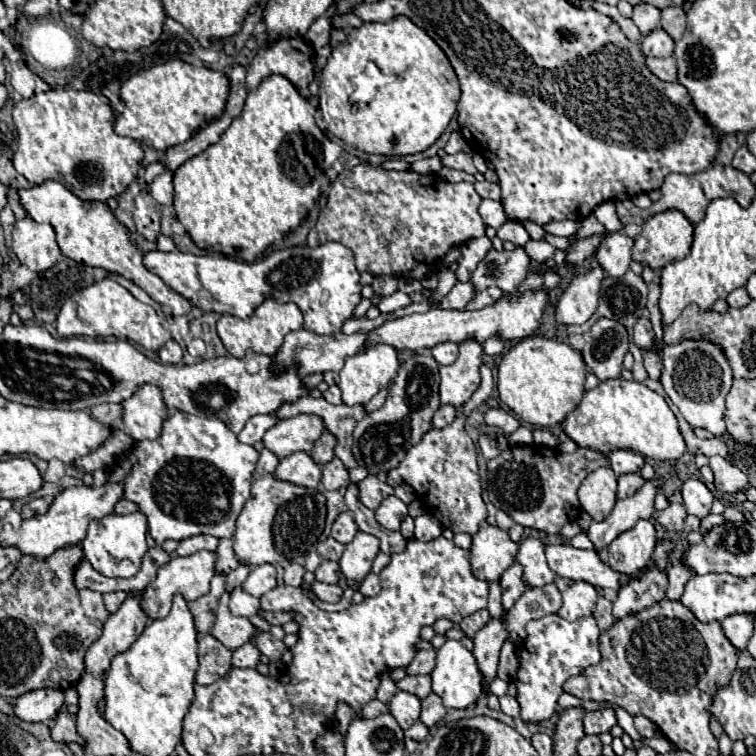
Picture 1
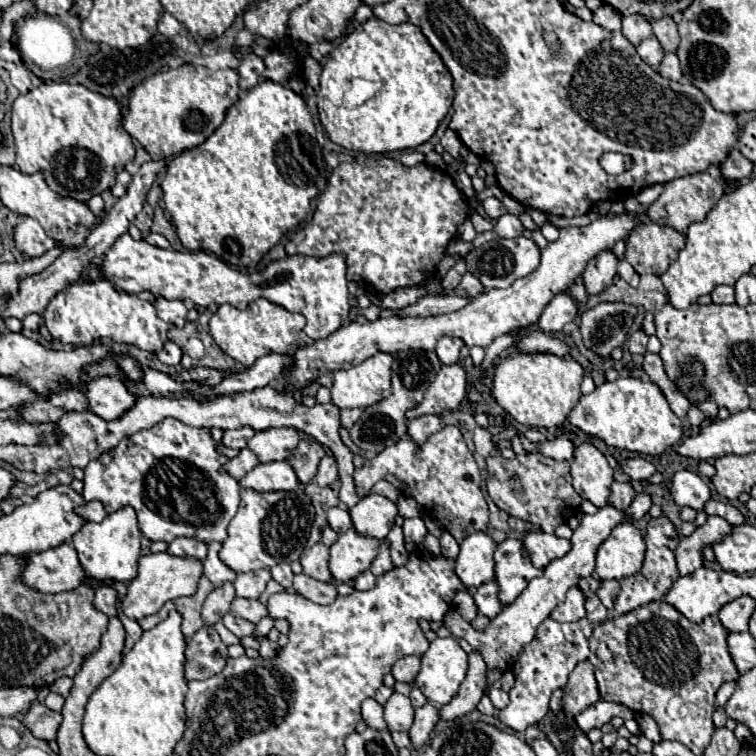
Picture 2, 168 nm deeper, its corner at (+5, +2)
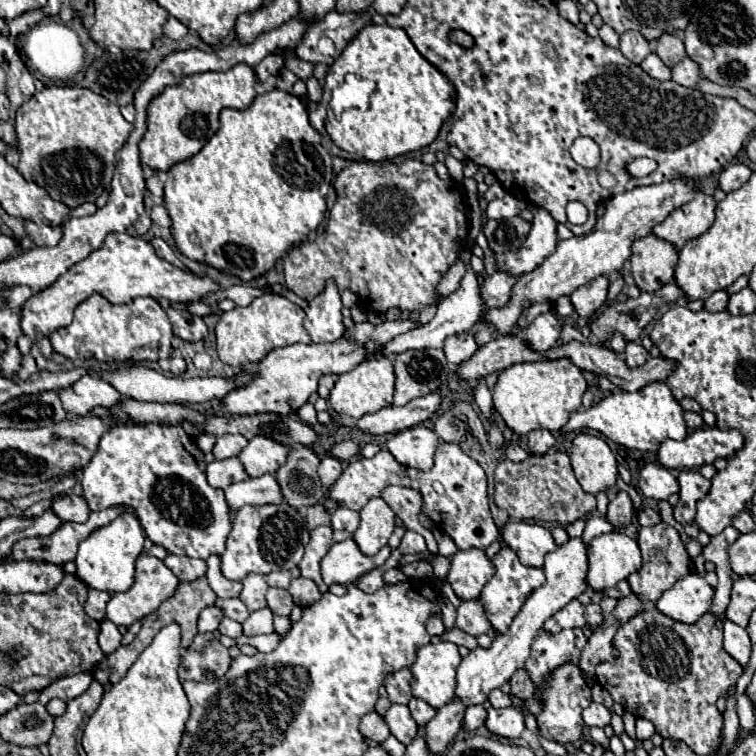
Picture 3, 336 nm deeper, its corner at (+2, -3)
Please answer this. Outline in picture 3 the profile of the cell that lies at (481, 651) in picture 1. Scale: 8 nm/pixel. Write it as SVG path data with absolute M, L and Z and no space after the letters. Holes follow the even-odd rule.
M451 701L437 709L437 715L425 725L425 743L429 753L441 755L447 749L447 745L455 739L461 729L463 713L465 709L461 709L457 701Z

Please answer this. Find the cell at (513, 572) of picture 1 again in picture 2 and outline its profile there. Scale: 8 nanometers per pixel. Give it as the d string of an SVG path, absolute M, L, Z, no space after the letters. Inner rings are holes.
M490 580L490 582L482 584L482 586L478 586L476 592L472 592L472 596L474 596L474 602L476 602L480 614L484 614L488 618L498 616L498 612L502 610L502 602L498 598L498 584L496 584L496 580Z

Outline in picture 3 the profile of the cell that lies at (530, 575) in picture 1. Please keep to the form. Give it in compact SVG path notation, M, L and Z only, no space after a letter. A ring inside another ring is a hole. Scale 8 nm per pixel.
M503 545L497 555L491 559L493 567L495 567L495 573L493 577L487 581L487 585L483 587L481 595L479 595L479 601L483 603L485 607L485 615L493 627L495 633L505 633L513 621L513 617L519 613L519 609L523 607L523 603L527 601L527 597L545 583L545 575L543 575L543 569L537 569L537 567L527 567L527 565L521 565L521 561L517 559L517 555L507 547Z

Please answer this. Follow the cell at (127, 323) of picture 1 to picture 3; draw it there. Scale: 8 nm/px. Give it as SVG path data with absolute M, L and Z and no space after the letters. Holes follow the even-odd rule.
M91 295L75 309L73 323L57 329L49 339L57 353L67 359L95 359L101 363L145 363L171 355L171 325L151 297L137 297L131 305L109 305L101 295Z

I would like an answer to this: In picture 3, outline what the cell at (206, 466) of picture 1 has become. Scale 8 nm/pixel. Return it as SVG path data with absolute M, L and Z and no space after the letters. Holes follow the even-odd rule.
M121 425L119 429L111 427L99 441L99 447L83 469L81 485L83 485L83 499L87 501L91 511L101 511L113 505L131 505L137 511L137 517L147 533L147 537L155 543L165 547L169 553L187 555L207 559L209 555L223 555L225 553L225 539L231 531L231 513L221 489L209 487L205 479L205 461L203 453L195 449L191 453L187 447L195 447L193 439L181 427L161 427L161 425L145 425L145 427L127 427ZM185 533L187 545L177 545L175 535Z

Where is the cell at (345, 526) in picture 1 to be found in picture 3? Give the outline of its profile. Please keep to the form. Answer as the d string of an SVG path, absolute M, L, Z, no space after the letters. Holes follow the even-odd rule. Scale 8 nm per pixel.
M337 507L337 511L333 513L333 529L347 529L353 533L357 525L359 525L359 511Z

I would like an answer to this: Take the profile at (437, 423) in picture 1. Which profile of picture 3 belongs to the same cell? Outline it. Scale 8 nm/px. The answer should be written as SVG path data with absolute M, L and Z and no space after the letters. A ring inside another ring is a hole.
M423 425L399 431L387 439L387 449L391 455L407 467L429 471L433 467L433 453L439 445L439 437L433 429Z

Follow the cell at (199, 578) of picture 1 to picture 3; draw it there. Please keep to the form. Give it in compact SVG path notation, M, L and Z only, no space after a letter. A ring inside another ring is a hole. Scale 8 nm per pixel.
M143 553L141 557L137 557L137 563L135 563L135 583L133 583L133 587L125 593L113 593L111 595L111 599L107 603L107 611L105 611L107 619L113 621L115 625L129 627L137 619L151 615L161 605L161 601L165 601L165 597L171 597L175 593L177 585L179 585L179 579L173 575L171 569L165 567L165 563L161 559Z

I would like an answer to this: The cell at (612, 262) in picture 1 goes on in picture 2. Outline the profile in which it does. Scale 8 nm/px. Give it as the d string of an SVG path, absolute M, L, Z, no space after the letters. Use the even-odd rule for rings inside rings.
M604 250L600 254L596 254L586 270L584 270L584 286L590 294L598 294L602 292L602 288L606 288L610 284L610 280L616 274L616 266L618 266L618 258L612 250Z

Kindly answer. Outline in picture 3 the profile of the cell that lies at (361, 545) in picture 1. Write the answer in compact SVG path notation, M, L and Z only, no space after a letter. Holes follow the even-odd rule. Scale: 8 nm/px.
M345 539L341 543L333 543L327 555L321 559L321 577L327 585L333 583L355 583L361 575L381 567L391 555L391 547L385 545L377 555L363 555L353 539Z

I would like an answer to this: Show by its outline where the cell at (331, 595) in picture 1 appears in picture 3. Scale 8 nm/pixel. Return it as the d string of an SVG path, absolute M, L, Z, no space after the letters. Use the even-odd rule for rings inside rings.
M305 577L293 579L291 585L289 585L289 593L291 593L293 601L301 607L309 607L309 605L313 605L315 601L321 599L321 593L319 593L317 585L313 581L305 579Z

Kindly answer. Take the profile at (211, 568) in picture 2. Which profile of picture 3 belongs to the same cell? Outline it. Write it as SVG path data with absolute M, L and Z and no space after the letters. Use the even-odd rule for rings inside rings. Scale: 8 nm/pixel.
M217 555L207 559L207 573L205 573L211 589L217 593L217 597L239 597L243 585L237 581L229 581L221 573L221 559Z

